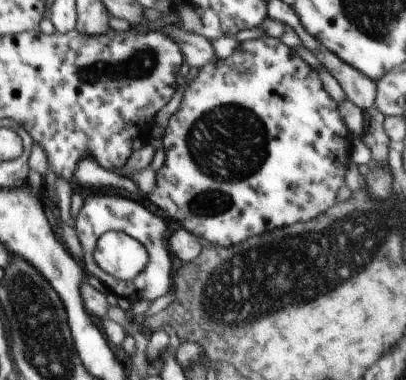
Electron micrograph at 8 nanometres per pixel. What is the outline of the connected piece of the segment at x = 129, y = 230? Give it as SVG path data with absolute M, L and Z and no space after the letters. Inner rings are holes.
M100 191L83 194L82 206L73 226L80 243L82 263L85 263L86 271L89 271L90 275L96 277L106 287L108 292L111 292L116 297L126 297L130 304L139 299L146 299L146 301L152 302L154 299L171 292L170 267L172 267L172 261L170 261L171 253L167 248L167 237L173 226L169 226L168 222L153 215L147 207L123 196L104 195ZM106 232L124 232L127 236L141 243L147 251L146 265L132 281L113 278L105 271L102 271L94 261L93 251L95 243Z

